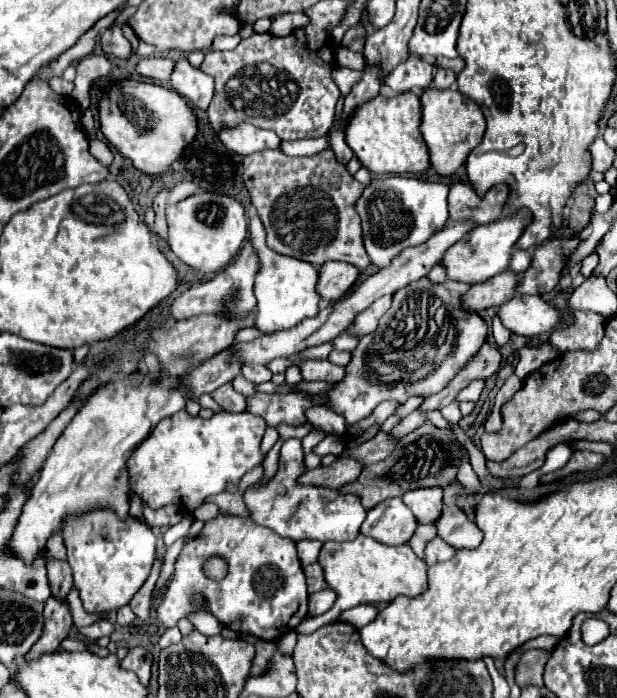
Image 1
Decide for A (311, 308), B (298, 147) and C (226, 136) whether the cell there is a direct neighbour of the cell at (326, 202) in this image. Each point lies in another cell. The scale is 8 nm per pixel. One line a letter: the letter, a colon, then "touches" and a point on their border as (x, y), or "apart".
A: touches (266, 237)
B: touches (300, 156)
C: touches (260, 151)

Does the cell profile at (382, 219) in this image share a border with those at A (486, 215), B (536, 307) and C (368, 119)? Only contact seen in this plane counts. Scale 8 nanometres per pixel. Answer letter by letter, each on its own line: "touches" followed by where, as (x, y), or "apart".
A: touches (448, 205)
B: apart
C: touches (401, 176)

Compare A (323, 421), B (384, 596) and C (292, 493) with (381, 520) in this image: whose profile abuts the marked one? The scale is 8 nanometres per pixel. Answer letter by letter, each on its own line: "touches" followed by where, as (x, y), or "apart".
A: apart
B: touches (381, 542)
C: touches (363, 521)

